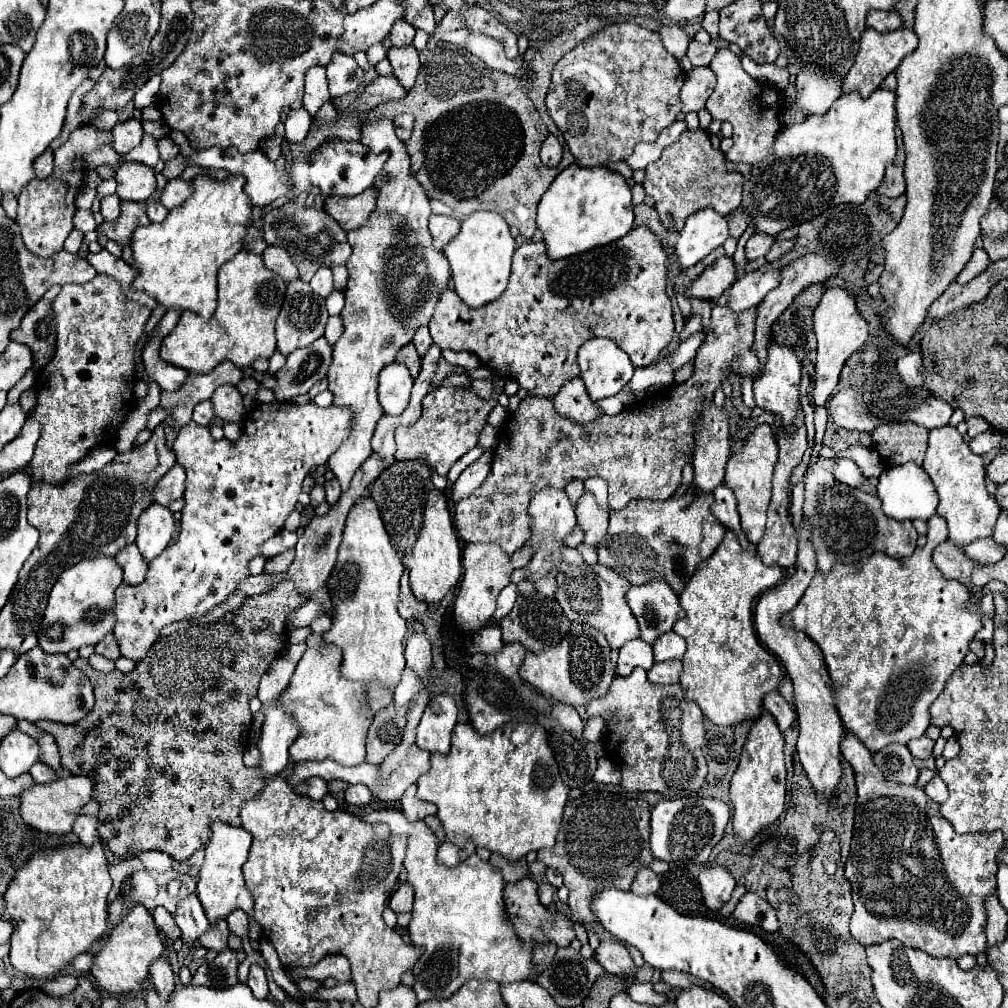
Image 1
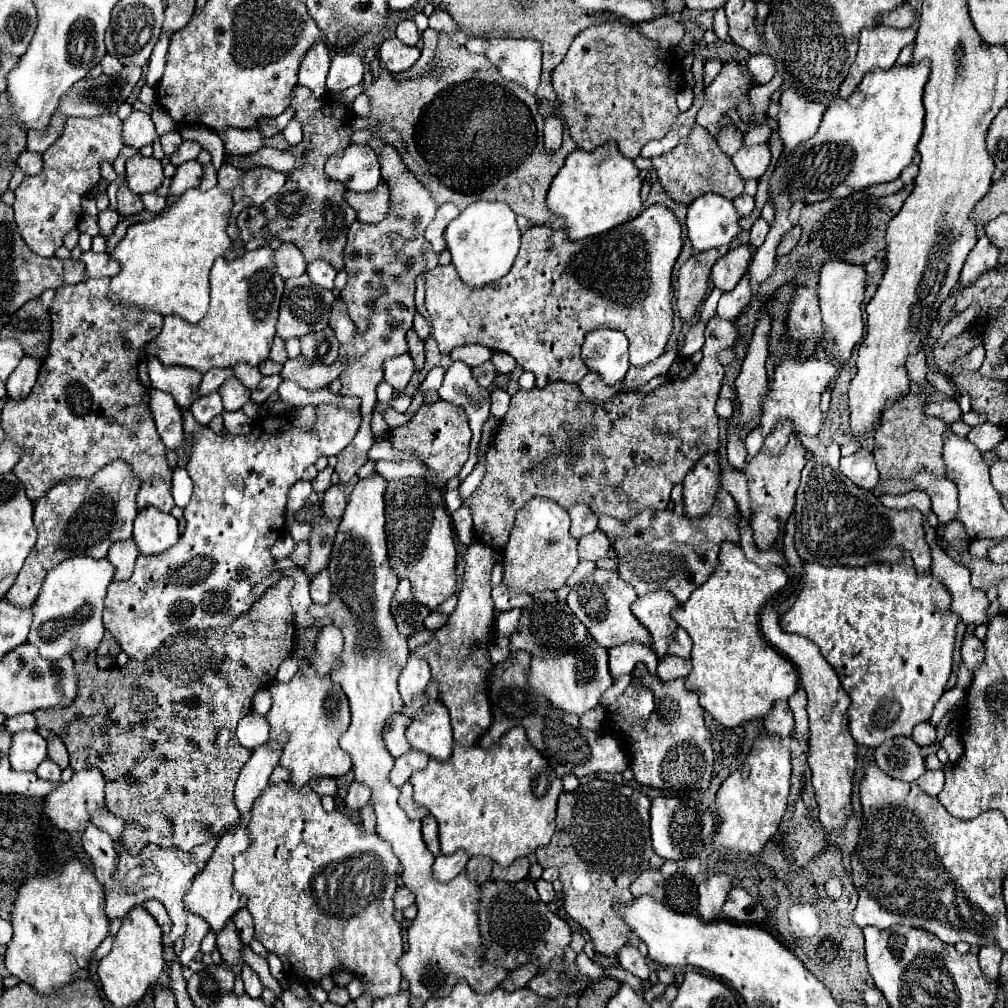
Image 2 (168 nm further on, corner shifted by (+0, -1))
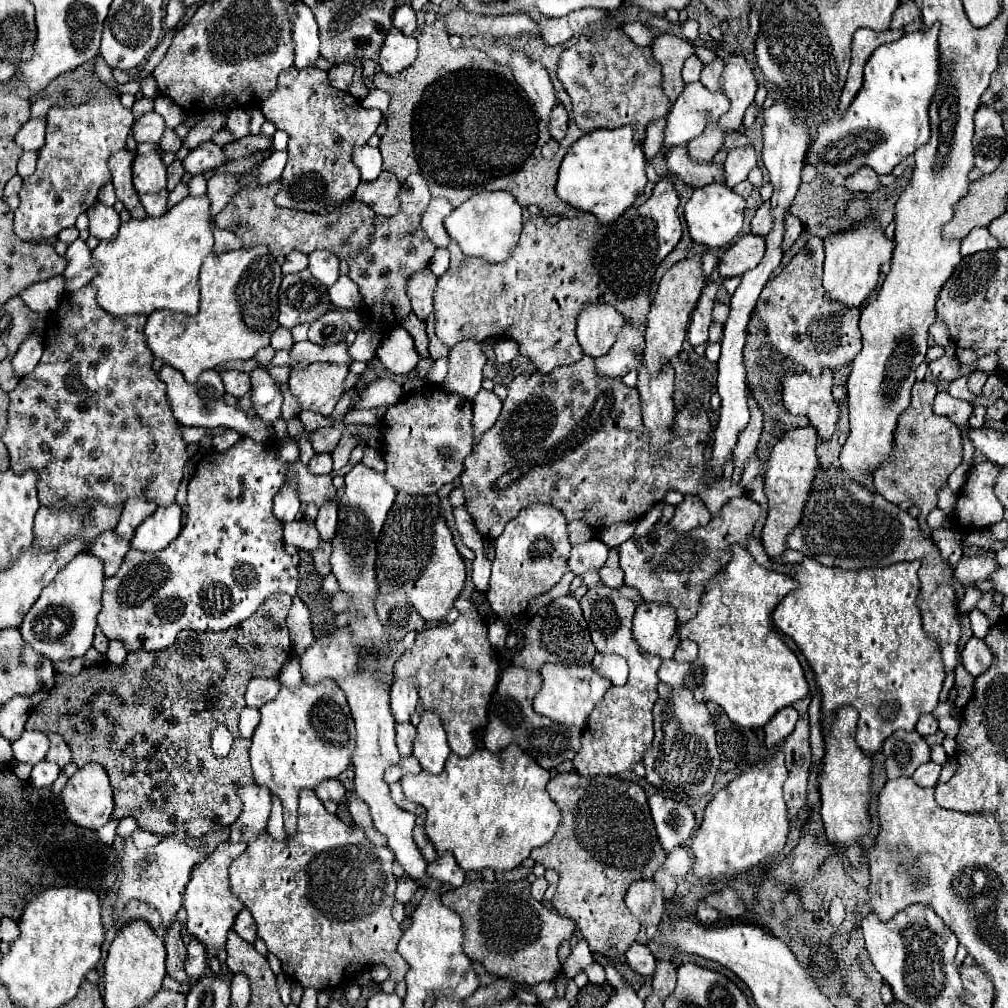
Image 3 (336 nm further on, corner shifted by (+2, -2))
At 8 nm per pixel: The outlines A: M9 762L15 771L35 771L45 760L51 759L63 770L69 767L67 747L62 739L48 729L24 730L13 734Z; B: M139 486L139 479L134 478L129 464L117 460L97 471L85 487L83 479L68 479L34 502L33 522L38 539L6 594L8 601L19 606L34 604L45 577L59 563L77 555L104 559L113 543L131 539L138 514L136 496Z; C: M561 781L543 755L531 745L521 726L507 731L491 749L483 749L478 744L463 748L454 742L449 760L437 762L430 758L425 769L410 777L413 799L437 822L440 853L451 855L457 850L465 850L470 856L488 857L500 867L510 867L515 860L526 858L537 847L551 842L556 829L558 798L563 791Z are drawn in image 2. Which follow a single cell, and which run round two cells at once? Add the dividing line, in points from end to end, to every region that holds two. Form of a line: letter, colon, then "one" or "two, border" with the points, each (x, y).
A: two, border (36, 729), (46, 742), (47, 757)
B: one
C: one

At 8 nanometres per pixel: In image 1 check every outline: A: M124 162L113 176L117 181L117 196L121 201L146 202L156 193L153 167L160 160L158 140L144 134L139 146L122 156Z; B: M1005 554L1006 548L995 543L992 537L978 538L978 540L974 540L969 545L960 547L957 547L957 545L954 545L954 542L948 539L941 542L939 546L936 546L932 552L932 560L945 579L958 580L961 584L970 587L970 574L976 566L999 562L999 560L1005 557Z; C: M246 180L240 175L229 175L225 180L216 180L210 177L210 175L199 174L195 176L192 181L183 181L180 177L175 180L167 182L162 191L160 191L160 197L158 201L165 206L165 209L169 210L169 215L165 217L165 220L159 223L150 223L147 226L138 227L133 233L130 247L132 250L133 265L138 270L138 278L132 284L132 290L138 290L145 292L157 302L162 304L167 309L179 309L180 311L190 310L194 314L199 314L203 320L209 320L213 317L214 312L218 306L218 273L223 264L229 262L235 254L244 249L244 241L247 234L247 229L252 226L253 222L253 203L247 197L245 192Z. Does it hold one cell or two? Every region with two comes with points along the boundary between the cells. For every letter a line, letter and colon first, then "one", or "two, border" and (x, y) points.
A: two, border (124, 161), (138, 161), (152, 168)
B: two, border (962, 546), (961, 551), (967, 557), (980, 564)
C: two, border (192, 181), (192, 192), (179, 205), (169, 210)

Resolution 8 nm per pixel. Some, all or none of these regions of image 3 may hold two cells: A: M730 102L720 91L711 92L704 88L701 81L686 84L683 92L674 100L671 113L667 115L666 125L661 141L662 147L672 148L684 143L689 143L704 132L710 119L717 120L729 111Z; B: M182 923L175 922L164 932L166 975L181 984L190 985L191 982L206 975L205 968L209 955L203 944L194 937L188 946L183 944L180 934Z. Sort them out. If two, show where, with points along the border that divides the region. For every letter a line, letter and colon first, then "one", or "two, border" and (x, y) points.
A: one
B: two, border (186, 946), (183, 966), (186, 975), (191, 981)

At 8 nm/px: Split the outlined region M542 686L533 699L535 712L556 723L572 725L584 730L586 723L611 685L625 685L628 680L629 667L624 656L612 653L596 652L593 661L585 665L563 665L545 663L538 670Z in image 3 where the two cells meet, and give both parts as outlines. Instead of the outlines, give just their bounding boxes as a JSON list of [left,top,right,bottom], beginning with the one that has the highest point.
[[590,652,629,685],[533,663,612,730]]

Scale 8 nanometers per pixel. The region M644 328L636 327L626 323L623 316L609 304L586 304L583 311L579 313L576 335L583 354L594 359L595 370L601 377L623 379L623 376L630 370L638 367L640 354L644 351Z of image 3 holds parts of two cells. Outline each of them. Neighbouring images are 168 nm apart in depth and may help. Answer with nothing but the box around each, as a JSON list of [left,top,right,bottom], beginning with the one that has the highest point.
[[576,304,626,359],[594,323,644,379]]

